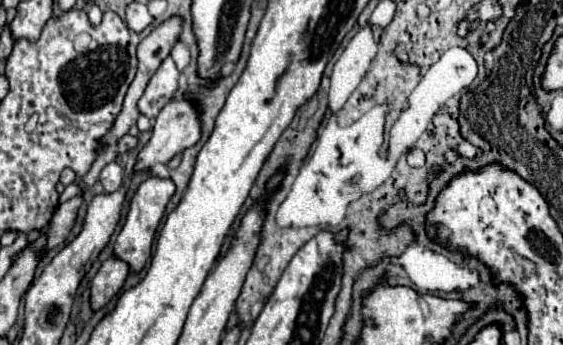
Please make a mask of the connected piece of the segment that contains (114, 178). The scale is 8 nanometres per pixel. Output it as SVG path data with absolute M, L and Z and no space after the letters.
M110 162L102 172L100 172L100 182L104 186L106 192L114 192L122 186L124 176L122 176L122 168L116 162Z

